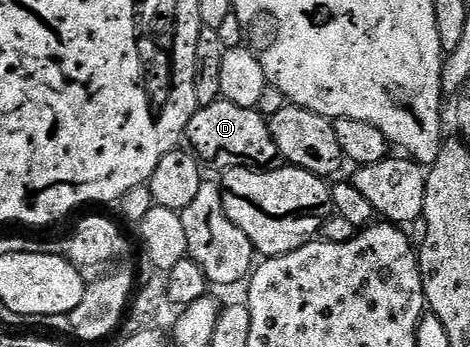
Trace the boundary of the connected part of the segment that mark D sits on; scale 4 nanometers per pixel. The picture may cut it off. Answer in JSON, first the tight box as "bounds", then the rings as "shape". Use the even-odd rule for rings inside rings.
{"bounds":[187,100,280,168],"shape":[[[215,100],[203,105],[194,113],[187,130],[189,149],[197,154],[203,163],[215,162],[221,168],[231,166],[248,166],[266,168],[277,163],[280,151],[268,118],[261,109],[240,108],[225,100]],[[275,161],[275,162],[274,162]]]}

